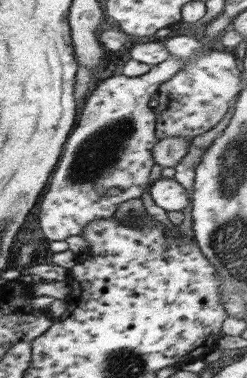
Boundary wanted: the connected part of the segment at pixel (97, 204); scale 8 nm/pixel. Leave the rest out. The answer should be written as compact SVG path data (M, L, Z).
M170 57L166 61L152 66L143 76L127 76L122 73L109 77L93 88L85 108L81 113L72 139L68 139L68 151L56 167L50 189L41 204L39 223L46 239L66 241L68 237L82 236L90 223L108 219L120 209L122 199L114 197L90 197L102 185L102 179L108 175L110 167L128 167L136 177L136 186L149 188L150 171L154 167L152 149L159 141L156 135L158 116L151 106L151 99L156 95L162 83L170 81L186 65L184 58Z

